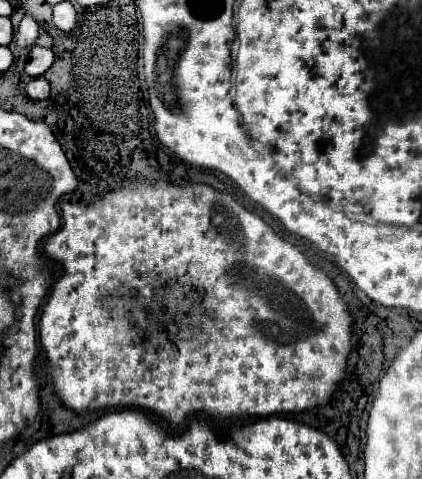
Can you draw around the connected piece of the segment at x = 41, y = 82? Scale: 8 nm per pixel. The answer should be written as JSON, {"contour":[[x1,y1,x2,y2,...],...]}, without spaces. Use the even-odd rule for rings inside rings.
{"contour":[[36,77,26,85,26,93,30,99,48,99,50,83,44,77]]}

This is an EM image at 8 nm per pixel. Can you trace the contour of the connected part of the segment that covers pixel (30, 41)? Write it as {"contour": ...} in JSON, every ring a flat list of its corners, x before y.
{"contour":[[26,15,20,21,20,27,16,31,16,43,18,43,18,47,32,47,36,43,38,35,40,35,40,27,38,27,36,19]]}

